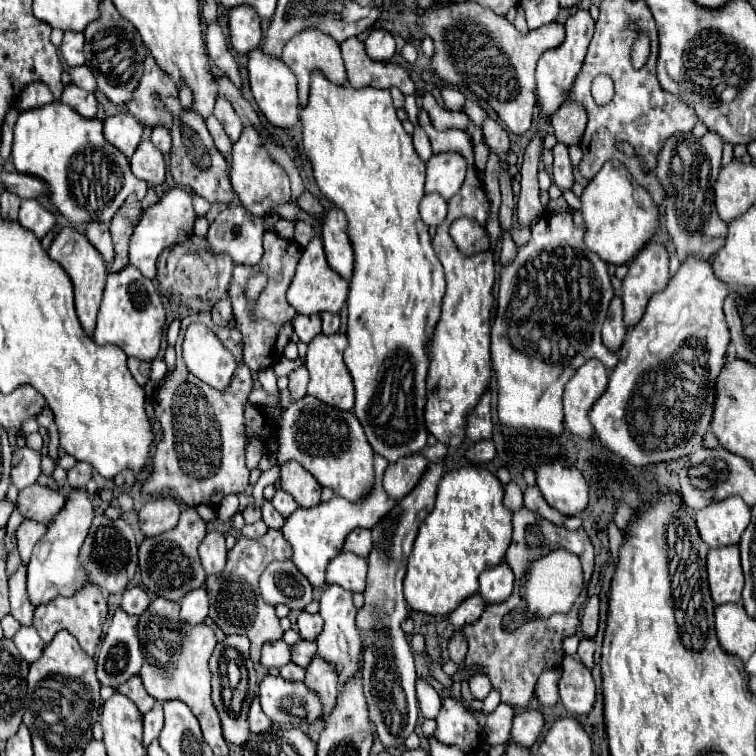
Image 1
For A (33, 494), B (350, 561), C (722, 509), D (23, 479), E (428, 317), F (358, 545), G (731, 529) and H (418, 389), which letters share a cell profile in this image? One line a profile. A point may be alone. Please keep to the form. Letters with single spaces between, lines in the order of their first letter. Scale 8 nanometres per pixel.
A
B
C G
D
E H
F

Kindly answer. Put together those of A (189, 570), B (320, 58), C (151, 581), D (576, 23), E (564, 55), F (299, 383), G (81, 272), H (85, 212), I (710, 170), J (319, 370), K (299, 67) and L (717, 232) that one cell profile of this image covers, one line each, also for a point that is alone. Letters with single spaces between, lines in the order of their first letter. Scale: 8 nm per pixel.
A C
B K
D E
F
G
H
I L
J

